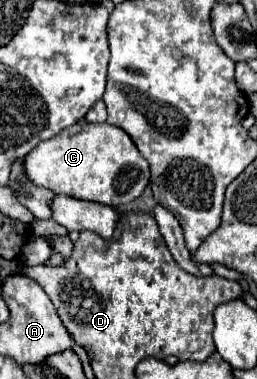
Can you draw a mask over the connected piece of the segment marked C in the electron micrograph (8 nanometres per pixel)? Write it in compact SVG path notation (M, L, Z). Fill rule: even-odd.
M73 124L71 128L65 128L53 140L41 140L27 156L25 156L25 172L37 186L47 186L49 190L63 192L81 200L91 200L99 204L107 204L113 208L119 208L123 204L133 202L141 192L147 188L151 172L149 164L143 156L139 156L139 150L131 136L115 126L105 124Z

